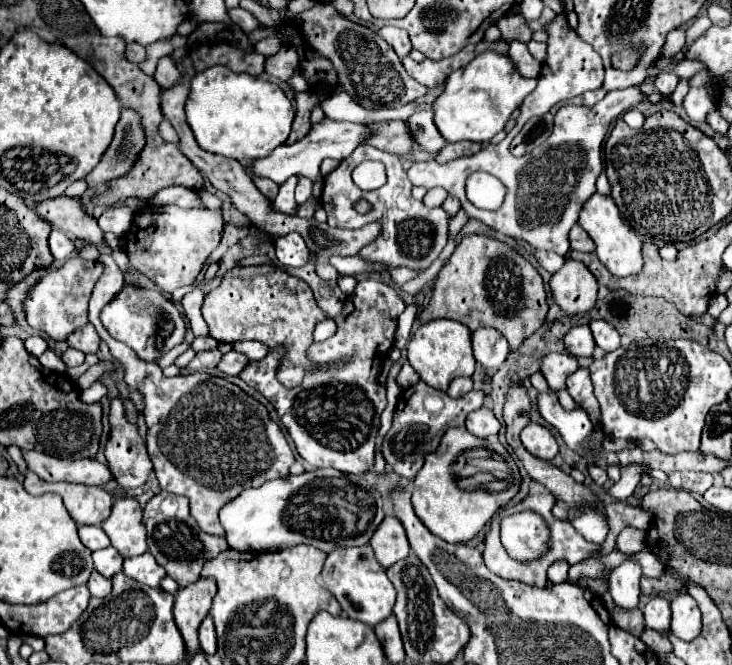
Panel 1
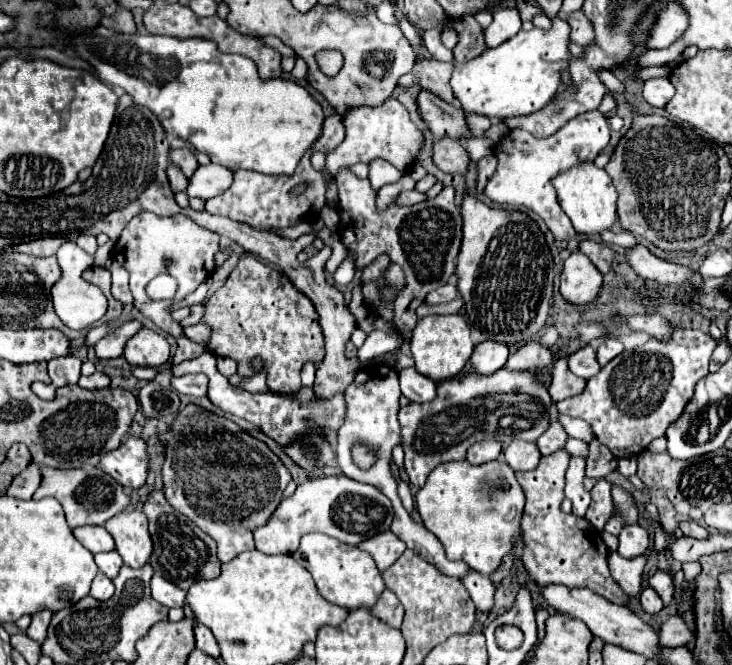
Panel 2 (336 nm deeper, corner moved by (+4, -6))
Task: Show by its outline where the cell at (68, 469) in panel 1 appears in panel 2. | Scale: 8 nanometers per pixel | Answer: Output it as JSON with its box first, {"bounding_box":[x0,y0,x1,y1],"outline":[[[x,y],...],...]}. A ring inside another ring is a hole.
{"bounding_box":[100,437,150,489],"outline":[[[130,437],[118,449],[106,453],[100,461],[100,467],[126,489],[138,489],[146,483],[150,471],[148,463],[150,455],[146,441],[142,441],[140,437]]]}

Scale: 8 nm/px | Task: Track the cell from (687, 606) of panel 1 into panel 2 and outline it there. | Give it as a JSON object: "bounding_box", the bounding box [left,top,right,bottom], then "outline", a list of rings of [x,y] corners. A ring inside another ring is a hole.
{"bounding_box":[648,571,674,605],"outline":[[[656,571],[650,579],[648,579],[648,585],[662,597],[664,605],[668,605],[672,601],[672,595],[674,595],[674,583],[672,583],[672,575],[668,571]]]}

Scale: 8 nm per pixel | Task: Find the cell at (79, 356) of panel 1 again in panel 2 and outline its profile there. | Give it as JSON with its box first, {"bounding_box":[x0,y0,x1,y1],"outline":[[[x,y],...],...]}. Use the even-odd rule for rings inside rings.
{"bounding_box":[48,355,82,387],"outline":[[[74,355],[56,357],[56,359],[48,361],[48,375],[52,379],[52,385],[62,387],[62,385],[78,383],[80,365],[82,365],[82,361],[78,357],[74,357]]]}

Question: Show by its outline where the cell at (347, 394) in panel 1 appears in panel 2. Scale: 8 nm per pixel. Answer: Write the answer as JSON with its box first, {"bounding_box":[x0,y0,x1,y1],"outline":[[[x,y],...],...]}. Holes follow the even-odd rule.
{"bounding_box":[172,353,346,445],"outline":[[[202,353],[200,357],[196,357],[192,361],[172,365],[172,375],[178,377],[180,373],[204,373],[208,377],[206,397],[212,401],[212,405],[220,407],[222,411],[226,411],[230,415],[242,417],[242,419],[258,425],[268,437],[272,437],[280,445],[292,443],[308,427],[326,427],[330,431],[330,437],[334,437],[340,423],[344,423],[344,413],[346,413],[344,395],[336,395],[336,397],[332,397],[328,401],[316,401],[314,399],[314,401],[310,401],[306,405],[298,405],[288,395],[278,395],[278,393],[256,393],[256,395],[252,395],[252,393],[248,393],[248,391],[244,391],[240,387],[232,387],[228,383],[228,379],[218,373],[216,357],[212,353]]]}

